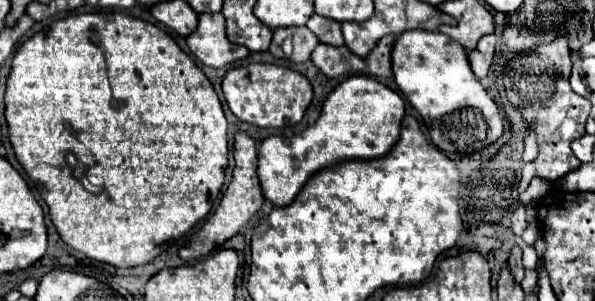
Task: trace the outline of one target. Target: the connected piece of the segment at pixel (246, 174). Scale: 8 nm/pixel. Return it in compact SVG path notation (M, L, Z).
M243 131L235 133L235 143L233 143L233 155L235 155L235 169L233 169L233 179L227 187L227 191L221 197L219 207L209 215L209 219L203 223L203 227L191 235L191 239L179 249L179 257L185 261L205 257L219 249L227 239L231 239L241 227L247 225L247 221L257 213L257 209L263 205L263 191L257 179L257 147L255 141Z

